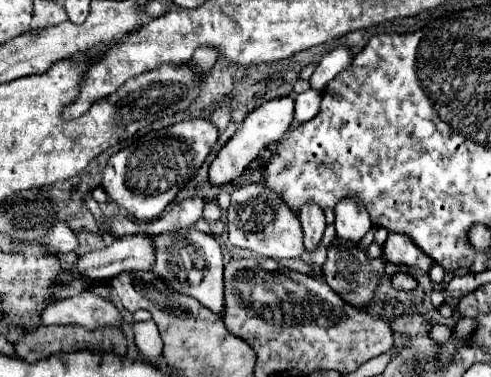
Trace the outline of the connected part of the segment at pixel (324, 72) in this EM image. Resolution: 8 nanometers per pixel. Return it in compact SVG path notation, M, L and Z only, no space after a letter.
M338 47L338 49L326 53L310 77L310 87L316 91L322 91L340 71L344 71L350 65L350 61L352 61L350 49L346 49L346 47Z

